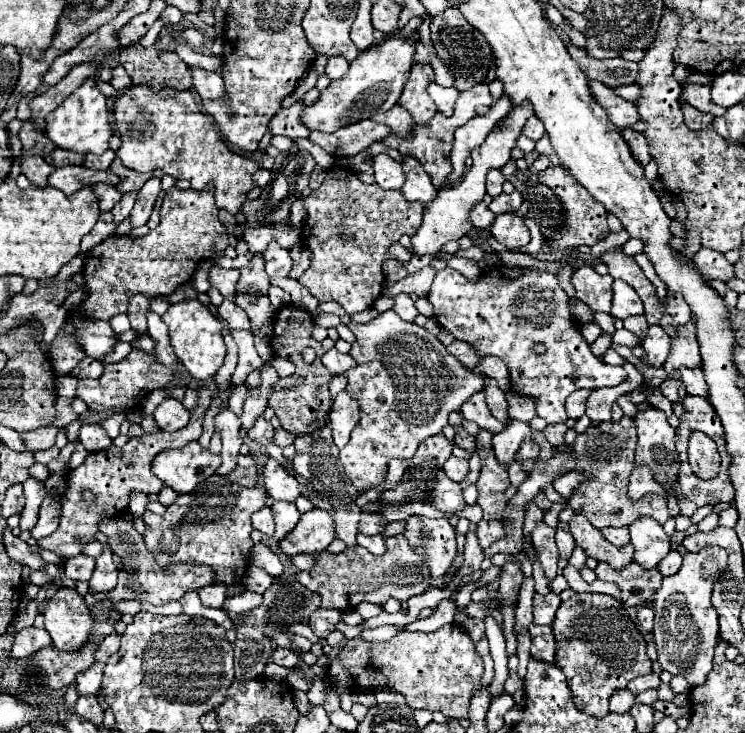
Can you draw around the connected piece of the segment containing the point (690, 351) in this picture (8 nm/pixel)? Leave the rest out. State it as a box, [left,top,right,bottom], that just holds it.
[664,315,700,373]

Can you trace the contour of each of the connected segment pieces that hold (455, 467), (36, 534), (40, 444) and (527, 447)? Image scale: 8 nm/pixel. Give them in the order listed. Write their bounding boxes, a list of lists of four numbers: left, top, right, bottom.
[[444,457,468,481],[30,493,60,539],[20,427,56,453],[516,439,540,461]]

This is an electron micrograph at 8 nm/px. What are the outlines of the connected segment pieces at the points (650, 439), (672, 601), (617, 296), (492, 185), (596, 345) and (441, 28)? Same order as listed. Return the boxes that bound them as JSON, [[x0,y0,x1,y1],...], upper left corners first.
[[634,407,678,493],[654,547,726,687],[612,279,642,319],[486,169,504,197],[590,333,612,359],[430,7,492,91]]

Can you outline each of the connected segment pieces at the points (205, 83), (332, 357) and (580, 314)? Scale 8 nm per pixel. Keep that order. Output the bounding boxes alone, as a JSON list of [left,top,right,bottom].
[[188,67,224,99],[322,347,356,375],[569,298,594,324]]

